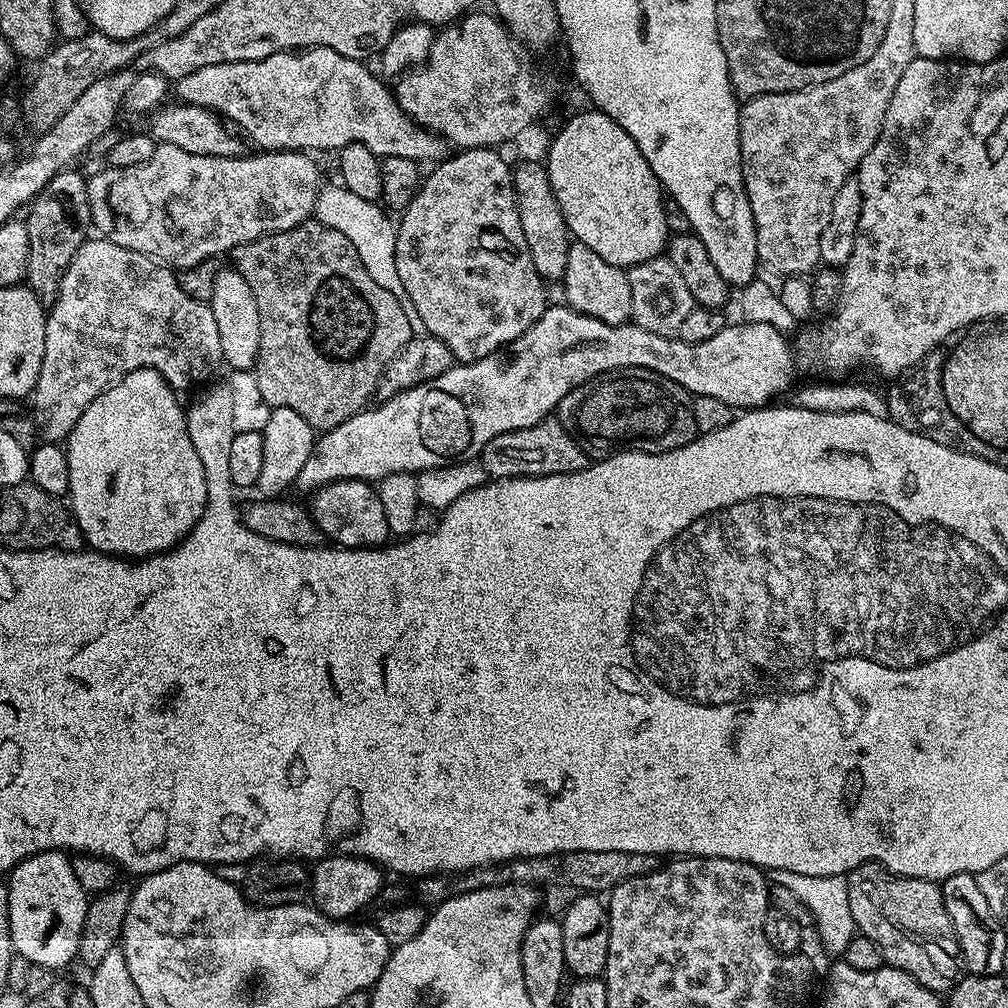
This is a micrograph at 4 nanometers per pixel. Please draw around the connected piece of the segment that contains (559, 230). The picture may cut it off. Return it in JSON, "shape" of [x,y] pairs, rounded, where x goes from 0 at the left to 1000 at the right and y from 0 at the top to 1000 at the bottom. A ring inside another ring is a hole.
{"shape":[[[520,159],[508,168],[514,216],[518,216],[518,232],[522,232],[522,244],[526,244],[526,256],[530,256],[530,268],[541,280],[559,279],[562,272],[565,231],[558,204],[550,196],[550,185],[546,185],[543,166],[532,159]]]}

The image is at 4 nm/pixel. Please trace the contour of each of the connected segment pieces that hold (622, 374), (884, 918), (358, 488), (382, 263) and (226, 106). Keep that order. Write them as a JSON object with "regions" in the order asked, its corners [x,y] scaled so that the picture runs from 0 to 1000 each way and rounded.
{"regions":[[[[614,365],[598,369],[565,387],[556,397],[556,422],[585,454],[613,448],[664,448],[690,436],[687,390],[673,379],[640,365]]],[[[866,856],[851,859],[847,865],[841,866],[839,872],[843,907],[847,907],[847,915],[853,913],[853,917],[857,917],[856,928],[873,933],[873,937],[881,940],[881,948],[885,948],[885,925],[889,925],[889,929],[897,929],[901,937],[906,937],[907,945],[913,944],[925,960],[933,960],[937,968],[947,968],[950,974],[956,971],[956,951],[952,948],[950,931],[942,907],[938,907],[930,874],[888,869],[880,861]]],[[[332,476],[309,489],[312,518],[330,541],[338,544],[376,544],[387,536],[376,487],[363,476]]],[[[337,181],[322,182],[313,197],[313,217],[323,224],[335,228],[335,232],[343,232],[347,236],[347,244],[355,248],[355,256],[363,264],[363,269],[375,284],[387,288],[391,296],[404,299],[403,284],[399,284],[399,275],[395,272],[395,260],[391,260],[393,251],[393,222],[384,214],[386,211],[374,199],[357,196]]],[[[304,48],[301,50],[287,50],[285,52],[277,52],[276,54],[268,54],[259,60],[223,60],[221,63],[213,63],[212,65],[200,65],[200,69],[192,69],[188,73],[185,73],[179,79],[174,80],[173,93],[176,100],[199,104],[201,107],[208,107],[213,111],[217,111],[222,118],[229,124],[232,124],[248,141],[254,143],[254,147],[261,150],[305,150],[312,149],[329,149],[329,151],[338,148],[340,145],[349,141],[357,141],[367,148],[373,156],[381,158],[387,156],[407,157],[414,161],[422,161],[421,159],[429,159],[428,161],[436,161],[445,154],[446,144],[438,135],[433,134],[432,131],[426,131],[425,128],[418,126],[413,120],[404,115],[398,109],[397,103],[394,101],[390,88],[385,87],[365,68],[364,63],[352,60],[351,58],[343,58],[339,54],[335,54],[326,48]]]]}

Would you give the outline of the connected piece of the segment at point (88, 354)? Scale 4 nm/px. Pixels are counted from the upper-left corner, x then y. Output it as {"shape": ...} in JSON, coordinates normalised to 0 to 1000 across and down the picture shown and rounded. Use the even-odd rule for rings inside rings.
{"shape":[[[88,236],[84,238],[81,245],[77,248],[77,252],[73,252],[73,256],[62,276],[62,284],[60,285],[58,296],[50,303],[50,309],[47,311],[46,351],[42,351],[42,367],[38,371],[36,385],[30,394],[32,418],[36,420],[37,430],[39,430],[45,438],[66,438],[67,432],[73,427],[73,423],[77,423],[77,415],[81,415],[81,411],[85,411],[85,403],[89,403],[89,399],[93,399],[93,395],[100,393],[110,381],[116,381],[122,373],[129,371],[133,367],[137,367],[138,365],[151,365],[154,369],[159,370],[159,374],[161,374],[170,385],[180,387],[179,385],[187,385],[189,381],[194,381],[193,383],[201,382],[203,378],[207,376],[205,373],[208,372],[214,364],[219,364],[220,354],[218,348],[220,347],[220,339],[214,341],[216,323],[214,320],[210,321],[212,312],[206,313],[206,310],[202,310],[202,304],[198,306],[200,301],[203,300],[201,298],[195,298],[190,302],[192,295],[189,295],[188,292],[185,292],[184,288],[181,288],[181,284],[175,286],[176,282],[178,282],[176,271],[173,270],[167,274],[167,271],[172,268],[168,265],[164,270],[159,270],[159,264],[155,266],[159,259],[154,258],[153,261],[147,262],[150,256],[150,254],[146,254],[145,252],[137,252],[137,248],[129,248],[125,244],[117,244],[113,240],[102,236]]]}

